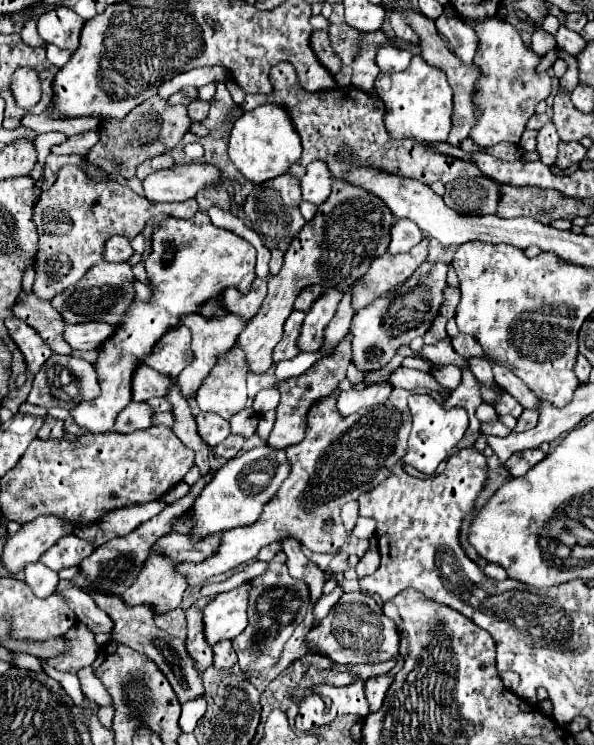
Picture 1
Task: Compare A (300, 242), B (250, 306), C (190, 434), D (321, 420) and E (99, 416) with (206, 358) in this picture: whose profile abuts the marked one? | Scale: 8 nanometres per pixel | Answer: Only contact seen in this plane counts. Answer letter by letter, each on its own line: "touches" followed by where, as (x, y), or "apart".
A: touches (238, 334)
B: touches (237, 316)
C: touches (179, 390)
D: apart
E: touches (187, 315)

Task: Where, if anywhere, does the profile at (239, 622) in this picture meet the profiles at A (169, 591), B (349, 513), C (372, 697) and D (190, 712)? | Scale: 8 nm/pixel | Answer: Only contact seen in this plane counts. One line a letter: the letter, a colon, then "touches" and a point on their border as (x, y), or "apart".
A: apart
B: apart
C: apart
D: apart

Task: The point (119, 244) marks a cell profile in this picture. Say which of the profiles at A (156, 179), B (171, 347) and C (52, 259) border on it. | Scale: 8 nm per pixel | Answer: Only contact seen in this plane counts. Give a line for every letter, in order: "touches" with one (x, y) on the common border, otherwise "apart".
A: apart
B: apart
C: touches (107, 240)

